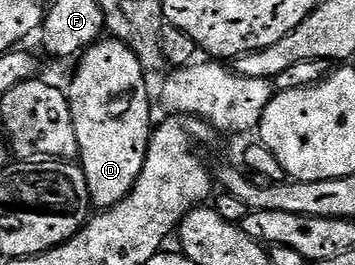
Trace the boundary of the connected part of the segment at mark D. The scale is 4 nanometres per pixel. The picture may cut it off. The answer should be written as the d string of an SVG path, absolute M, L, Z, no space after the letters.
M99 40L85 51L77 59L78 71L74 74L74 79L70 82L68 87L68 97L70 102L72 124L75 125L76 141L79 145L77 161L80 163L82 171L84 172L84 180L88 184L88 192L90 193L90 201L99 211L110 210L116 204L120 204L120 200L124 200L128 196L128 192L132 192L132 188L136 184L136 180L140 176L140 172L144 168L144 160L146 153L150 147L150 135L152 133L152 121L150 122L150 94L146 91L146 78L148 79L147 71L142 69L140 60L136 56L136 52L132 52L126 47L123 42L117 40Z

